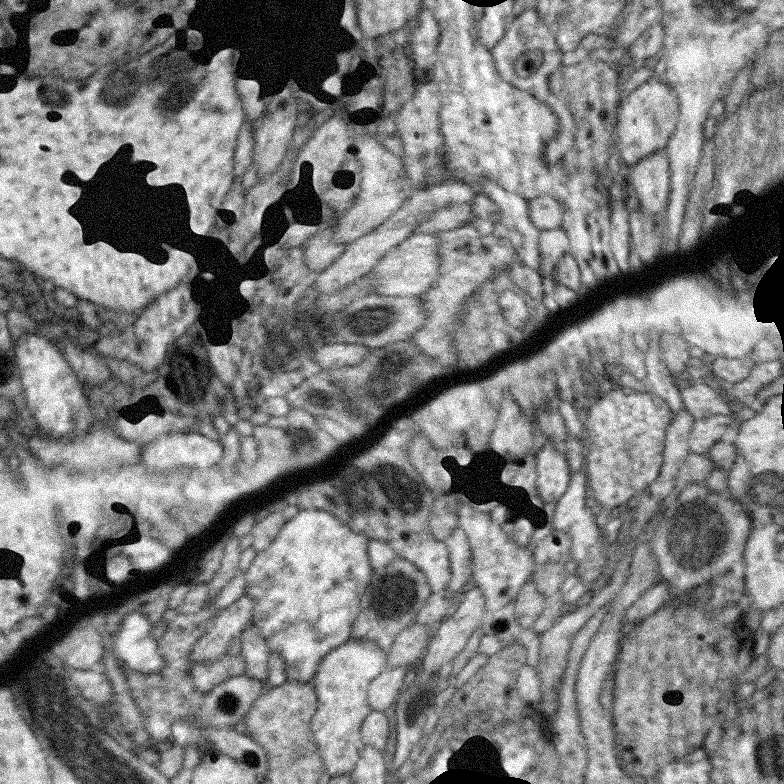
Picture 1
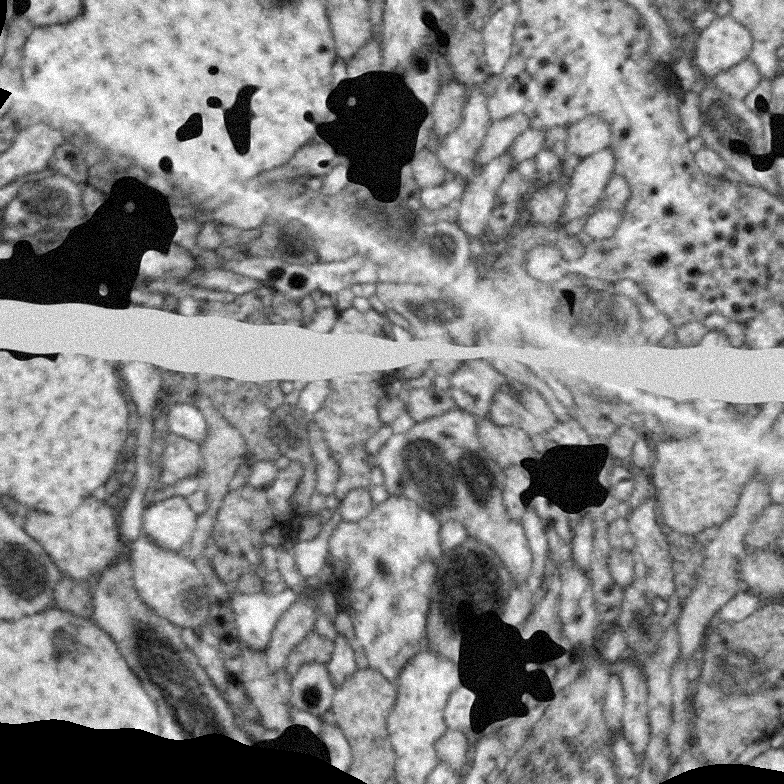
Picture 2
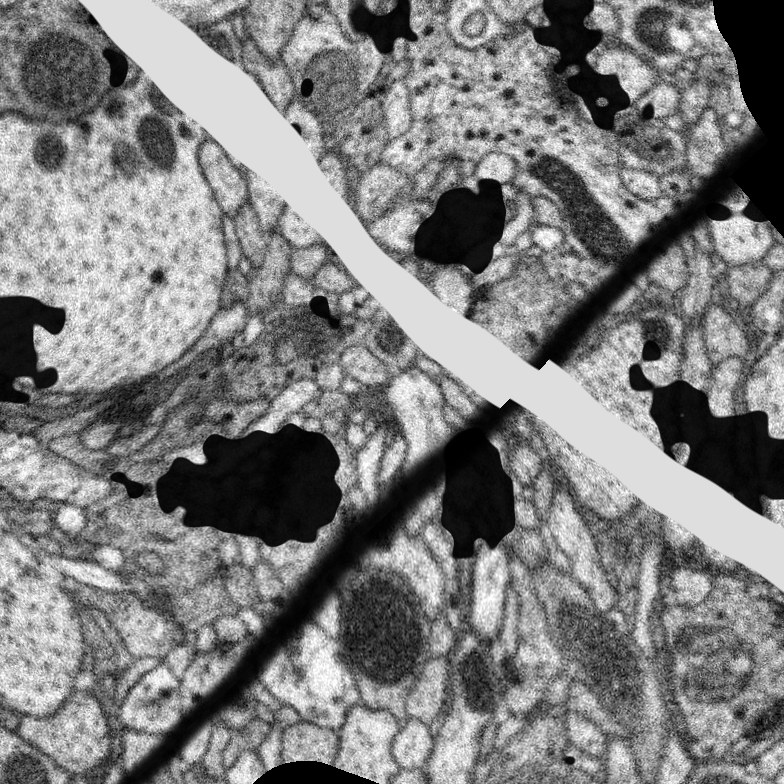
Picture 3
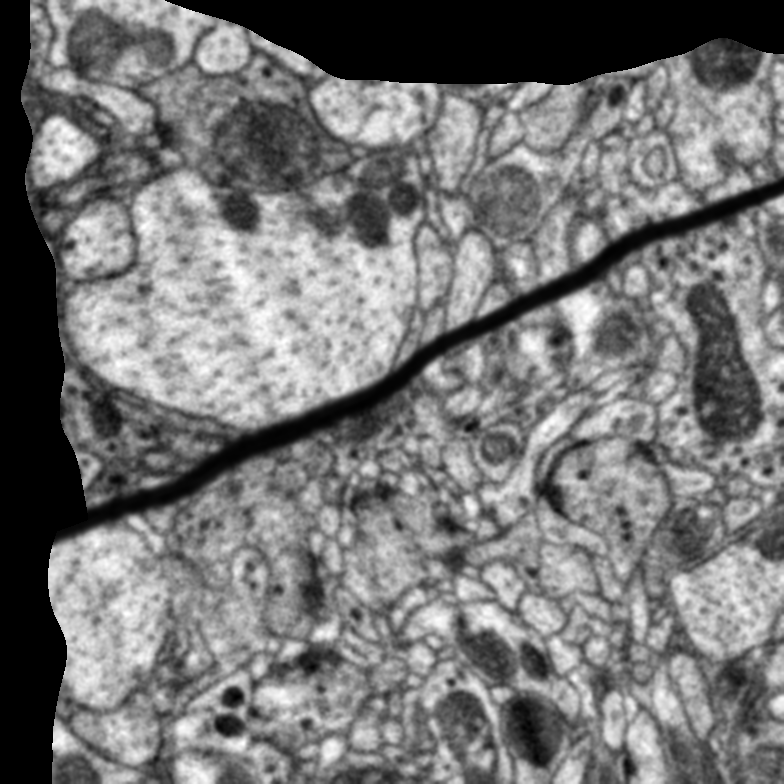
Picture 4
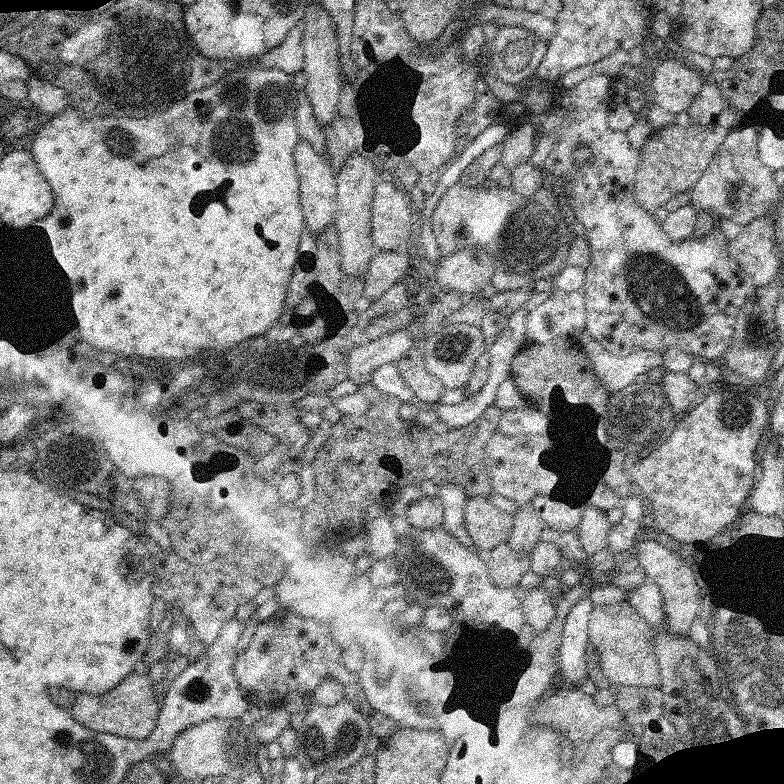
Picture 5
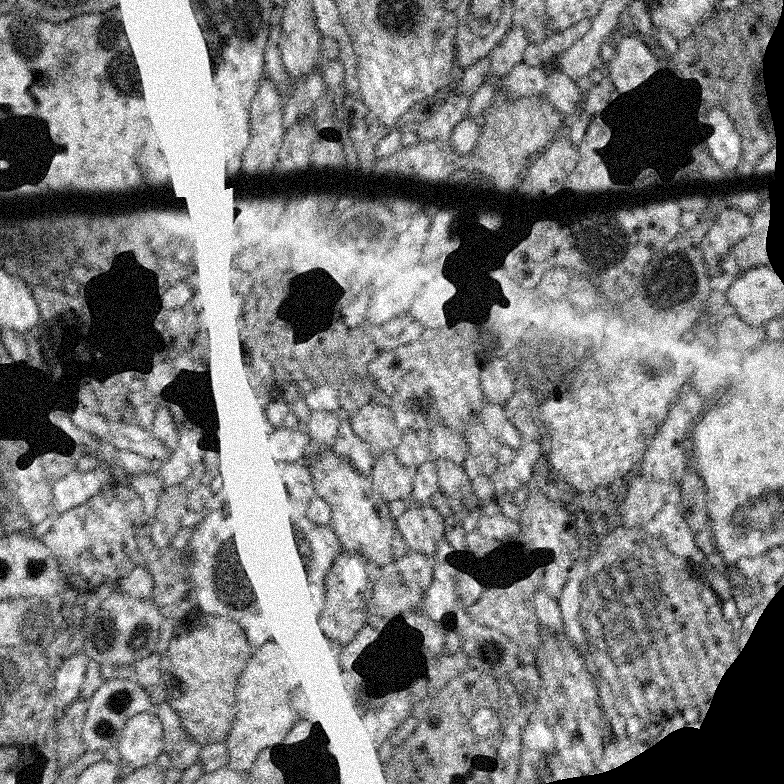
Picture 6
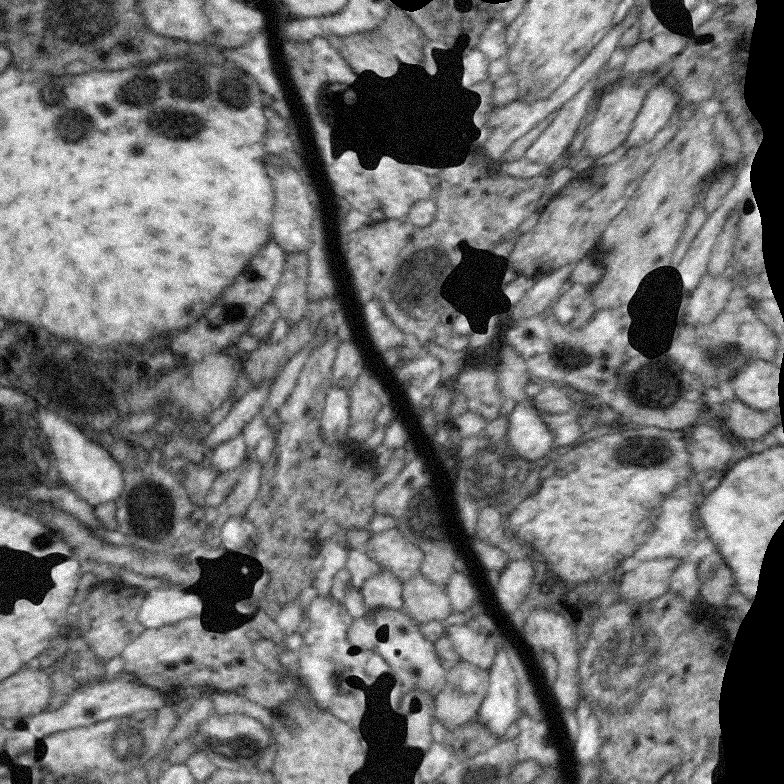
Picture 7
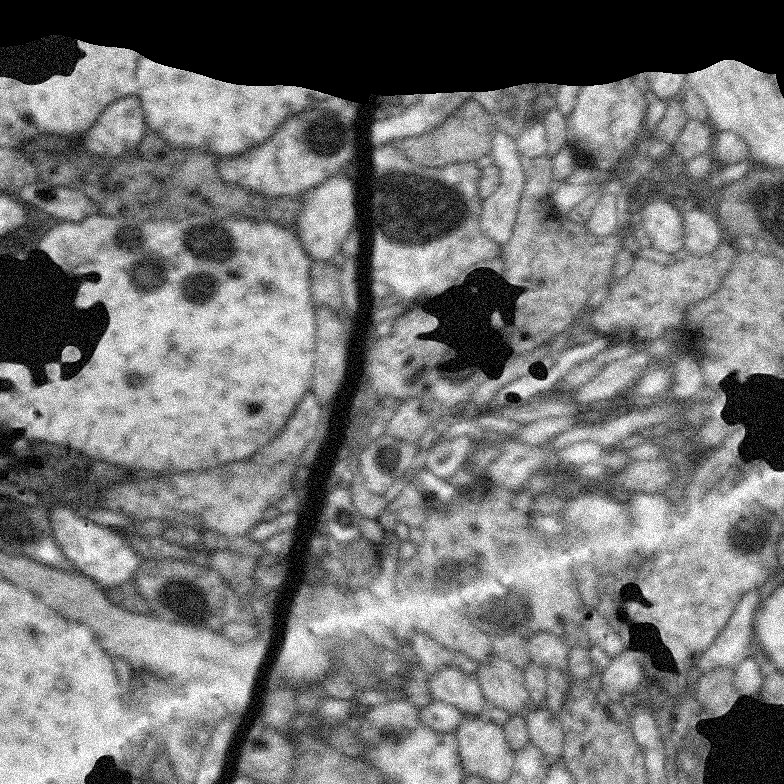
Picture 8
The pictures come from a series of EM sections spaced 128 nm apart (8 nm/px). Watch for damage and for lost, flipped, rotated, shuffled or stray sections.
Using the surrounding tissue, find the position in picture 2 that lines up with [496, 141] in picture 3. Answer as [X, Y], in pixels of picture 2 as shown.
[591, 101]

